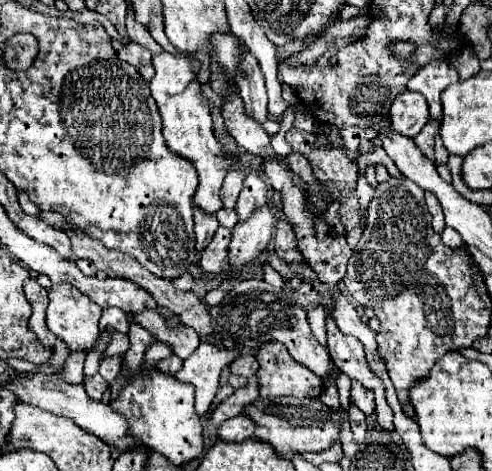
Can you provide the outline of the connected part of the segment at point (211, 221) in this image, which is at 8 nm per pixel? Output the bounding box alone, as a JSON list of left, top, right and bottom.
[194,210,218,252]

